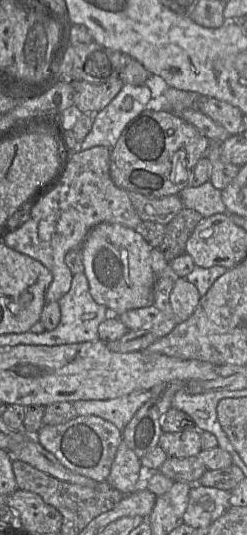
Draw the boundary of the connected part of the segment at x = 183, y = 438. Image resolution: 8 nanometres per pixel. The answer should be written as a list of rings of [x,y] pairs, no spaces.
[[[196,427],[182,432],[163,432],[159,446],[169,457],[188,458],[197,456],[202,451],[201,431]]]

